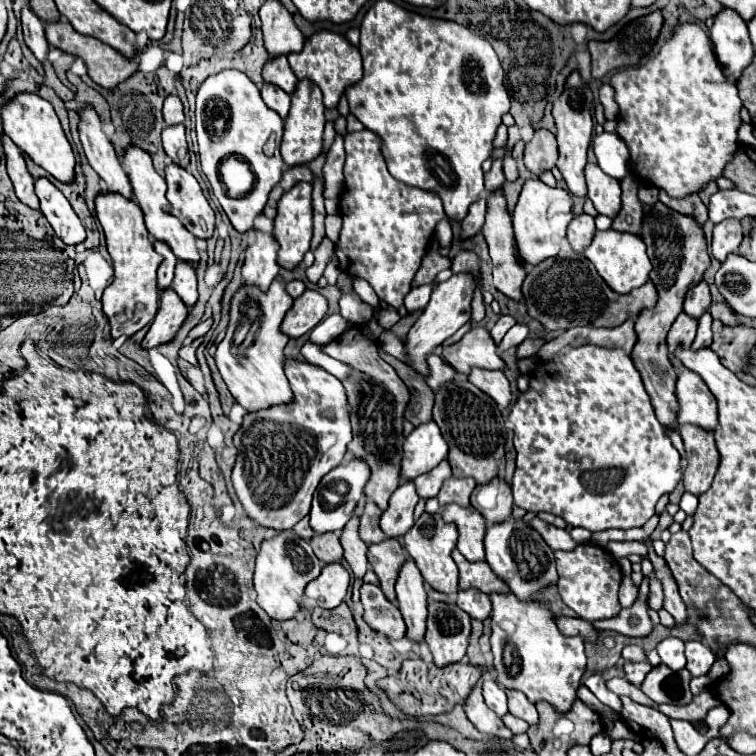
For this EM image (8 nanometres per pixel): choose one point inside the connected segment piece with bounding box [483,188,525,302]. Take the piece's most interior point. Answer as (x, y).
(508, 273)

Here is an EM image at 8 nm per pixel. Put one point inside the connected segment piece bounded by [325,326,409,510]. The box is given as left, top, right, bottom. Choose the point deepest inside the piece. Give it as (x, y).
(377, 396)

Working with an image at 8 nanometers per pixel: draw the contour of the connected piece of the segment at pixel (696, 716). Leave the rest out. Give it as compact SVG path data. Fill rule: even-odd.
M701 692L699 696L693 698L691 704L687 706L669 706L669 704L661 704L657 706L665 716L669 718L681 718L681 720L687 720L687 722L695 722L695 720L703 720L707 710L717 706L719 700L715 700L709 692Z

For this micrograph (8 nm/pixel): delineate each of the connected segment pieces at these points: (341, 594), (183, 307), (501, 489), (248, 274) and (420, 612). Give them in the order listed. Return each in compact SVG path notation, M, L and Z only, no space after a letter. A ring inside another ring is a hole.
M325 564L321 574L311 580L305 588L305 594L317 602L321 608L335 608L345 600L349 588L349 572L339 564Z
M173 288L161 290L161 300L159 300L159 310L155 314L155 320L151 322L149 332L145 334L141 346L143 348L153 348L163 342L173 340L177 334L179 326L187 318L187 304L179 298L179 294Z
M495 478L487 484L477 485L470 500L471 505L483 514L487 524L499 524L511 518L513 496L511 488L505 484L503 478Z
M255 232L255 242L245 250L243 280L245 284L257 284L259 288L269 288L271 280L279 274L277 264L277 240L273 234Z
M411 558L403 564L395 590L399 610L407 624L407 638L415 644L421 644L427 620L427 594L423 590L423 576Z

